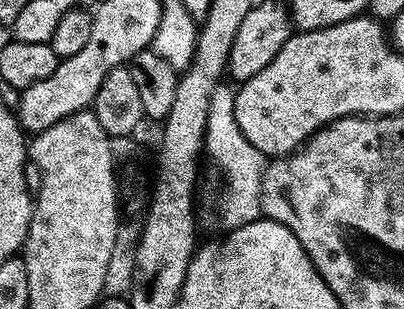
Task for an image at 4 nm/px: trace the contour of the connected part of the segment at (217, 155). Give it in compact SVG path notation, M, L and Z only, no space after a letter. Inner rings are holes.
M226 82L217 83L211 91L210 108L207 109L207 129L205 130L206 156L224 174L225 189L219 203L219 215L224 230L241 228L244 224L262 216L261 181L267 157L255 149L239 130L235 122L234 88Z

